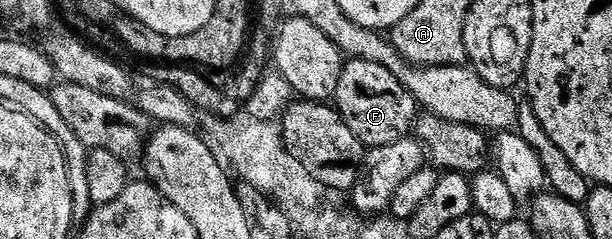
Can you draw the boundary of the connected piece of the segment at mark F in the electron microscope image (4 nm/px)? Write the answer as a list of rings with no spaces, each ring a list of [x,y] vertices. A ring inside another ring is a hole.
[[[348,60],[341,71],[341,79],[337,83],[333,101],[349,131],[353,131],[360,143],[371,151],[384,149],[386,145],[399,145],[402,137],[412,132],[413,122],[417,116],[417,102],[411,96],[411,92],[388,69],[381,67],[381,63]]]

